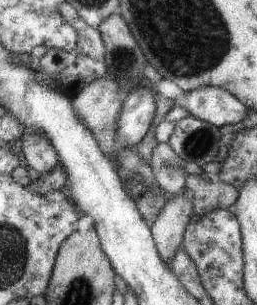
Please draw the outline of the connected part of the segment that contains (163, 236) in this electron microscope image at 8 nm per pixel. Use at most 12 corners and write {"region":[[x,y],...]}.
{"region":[[185,187],[167,200],[151,228],[167,264],[194,215]]}

